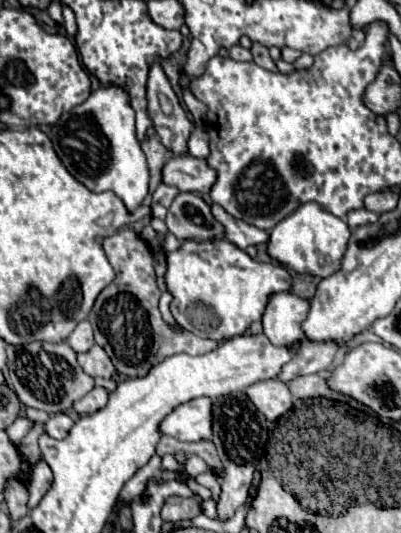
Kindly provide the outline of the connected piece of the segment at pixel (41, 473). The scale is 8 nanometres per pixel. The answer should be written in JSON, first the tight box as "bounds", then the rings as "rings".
{"bounds":[27,460,53,510],"rings":[[[39,460],[33,466],[33,474],[31,474],[31,480],[29,480],[29,502],[27,502],[29,510],[33,510],[41,502],[41,498],[51,488],[51,482],[53,482],[51,468],[47,466],[45,460]]]}

